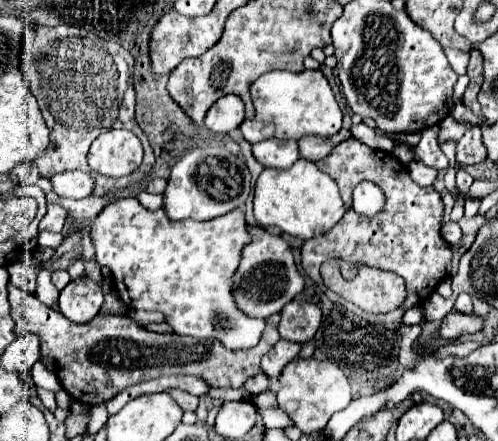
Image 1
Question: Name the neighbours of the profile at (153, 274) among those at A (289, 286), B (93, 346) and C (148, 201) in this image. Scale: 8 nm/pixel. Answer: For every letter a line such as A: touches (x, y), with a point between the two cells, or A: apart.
A: touches (234, 274)
B: touches (222, 339)
C: touches (145, 206)

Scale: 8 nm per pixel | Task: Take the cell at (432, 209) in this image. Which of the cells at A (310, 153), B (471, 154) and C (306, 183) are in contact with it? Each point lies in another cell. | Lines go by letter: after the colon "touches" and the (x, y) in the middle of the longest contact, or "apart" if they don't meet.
A: touches (333, 148)
B: apart
C: touches (339, 196)

